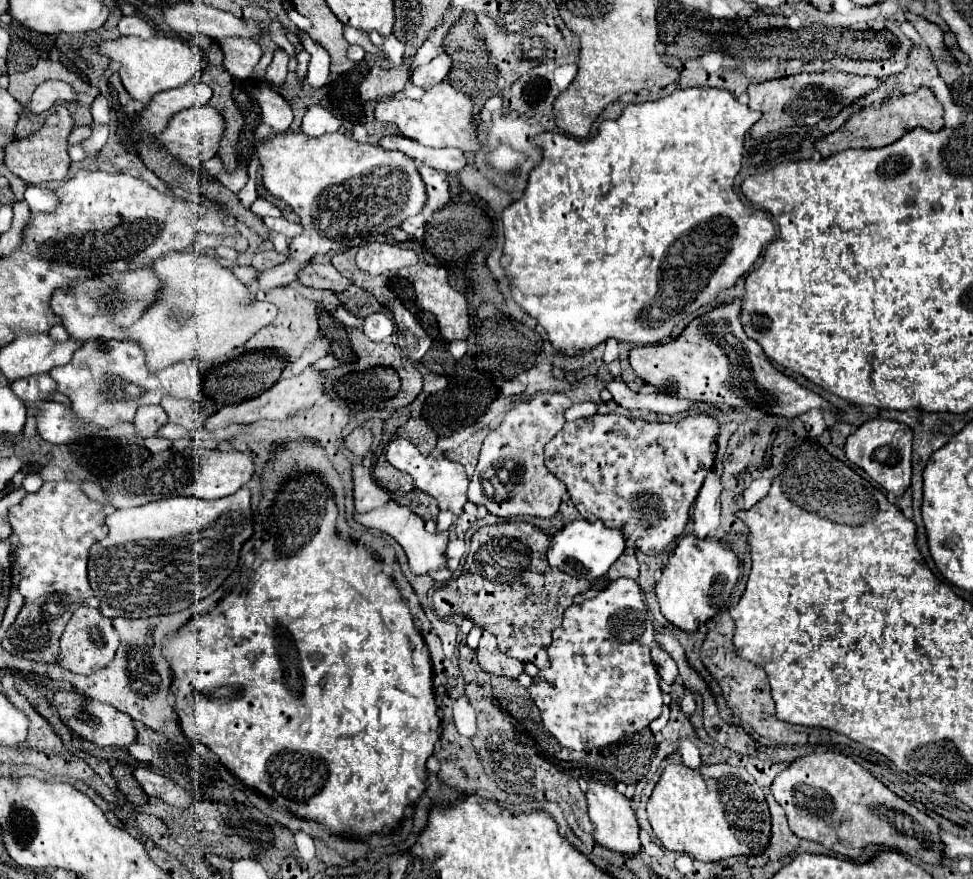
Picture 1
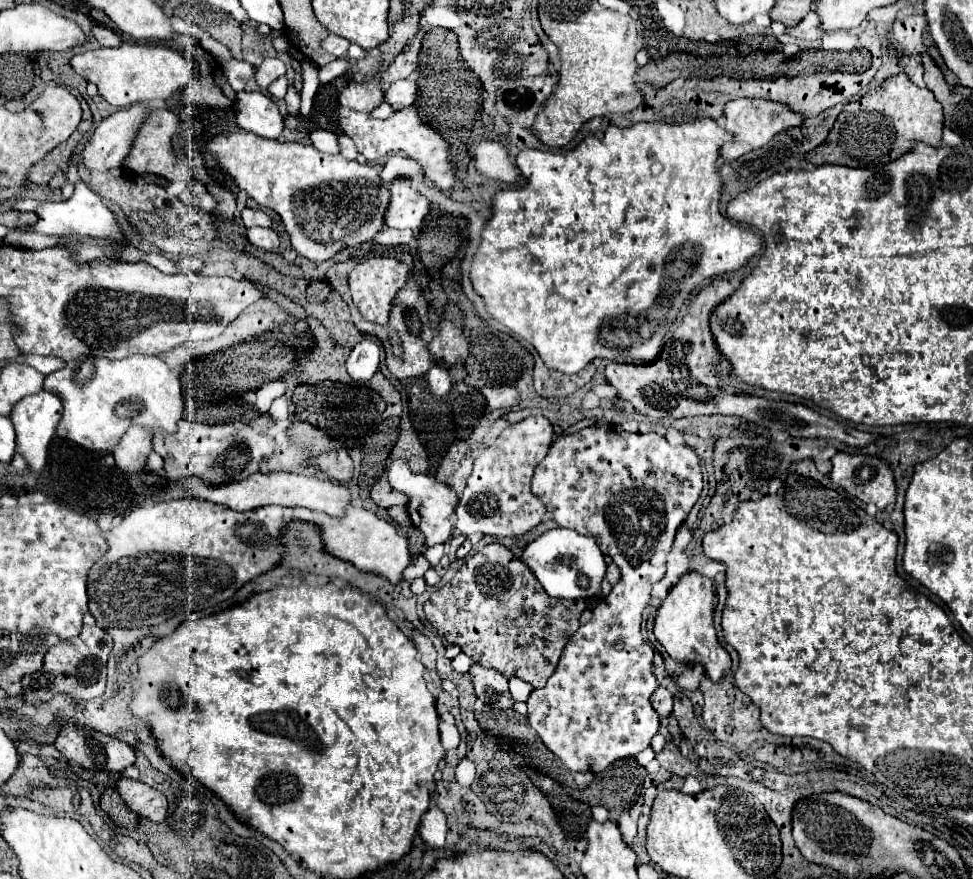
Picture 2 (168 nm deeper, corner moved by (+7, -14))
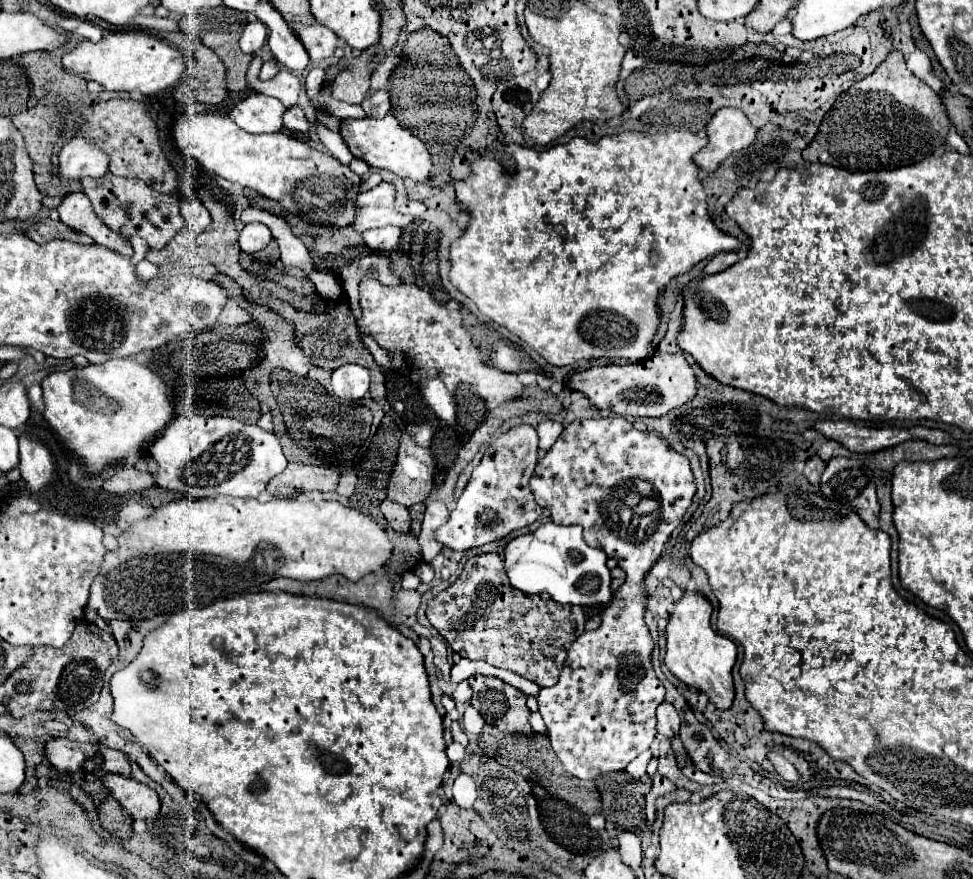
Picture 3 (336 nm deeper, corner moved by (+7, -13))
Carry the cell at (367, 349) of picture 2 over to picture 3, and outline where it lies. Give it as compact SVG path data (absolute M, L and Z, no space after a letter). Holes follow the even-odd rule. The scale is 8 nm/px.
M346 364L334 370L332 374L332 390L336 396L356 400L368 392L370 386L370 370L358 364Z

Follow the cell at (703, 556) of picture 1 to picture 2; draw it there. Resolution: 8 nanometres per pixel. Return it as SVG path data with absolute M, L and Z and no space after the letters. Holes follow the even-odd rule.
M684 573L684 577L678 581L676 587L670 589L668 597L658 609L654 635L674 661L684 665L698 663L704 667L710 681L718 683L730 671L732 659L716 639L712 613L714 613L714 583L698 573Z

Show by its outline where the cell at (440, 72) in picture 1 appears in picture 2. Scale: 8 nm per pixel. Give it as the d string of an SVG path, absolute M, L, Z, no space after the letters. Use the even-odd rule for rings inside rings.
M402 79L390 83L390 87L384 91L384 101L392 109L402 109L412 105L416 99L416 83L412 79Z

